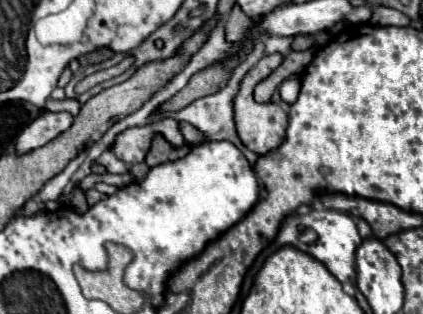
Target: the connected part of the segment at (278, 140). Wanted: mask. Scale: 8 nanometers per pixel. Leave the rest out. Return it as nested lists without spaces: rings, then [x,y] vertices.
[[[269,54],[269,56],[265,56],[265,58],[253,68],[253,72],[249,72],[249,74],[245,76],[245,80],[243,80],[243,84],[241,84],[241,90],[239,90],[239,94],[235,96],[235,124],[237,124],[239,138],[243,140],[243,144],[245,144],[251,152],[255,152],[255,154],[259,154],[259,156],[269,154],[271,150],[275,150],[277,146],[281,146],[283,140],[285,140],[285,130],[287,130],[287,114],[285,114],[285,110],[283,110],[279,104],[257,104],[257,102],[253,100],[253,90],[255,90],[255,86],[257,86],[261,80],[265,80],[281,62],[283,62],[283,56],[281,56],[281,54]]]

